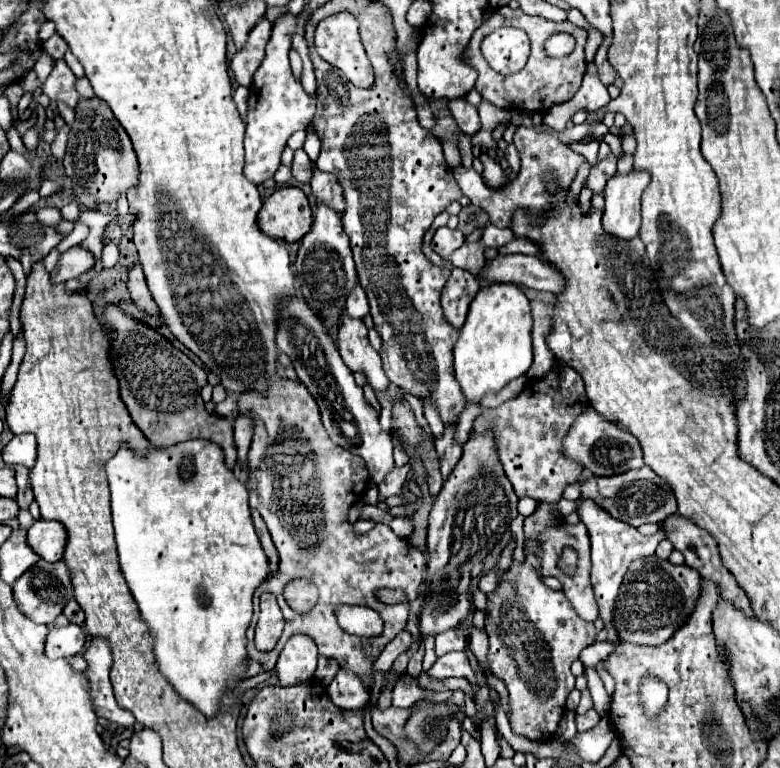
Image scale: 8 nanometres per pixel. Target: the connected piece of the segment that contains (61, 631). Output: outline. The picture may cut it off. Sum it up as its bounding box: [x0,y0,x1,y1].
[47,625,85,659]

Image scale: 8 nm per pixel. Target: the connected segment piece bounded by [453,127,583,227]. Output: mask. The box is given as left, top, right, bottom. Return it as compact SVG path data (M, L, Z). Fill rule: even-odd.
M517 127L513 143L521 155L521 171L513 181L509 182L509 185L505 185L505 189L497 189L497 191L489 189L475 169L465 169L465 167L453 169L455 179L457 179L463 195L467 195L471 199L471 203L477 205L479 209L485 209L485 213L489 215L489 223L495 223L497 227L509 227L511 225L513 209L531 209L531 211L549 209L549 193L545 189L545 177L549 175L549 171L553 169L559 185L569 187L577 175L579 165L583 163L583 155L579 155L573 149L569 149L567 145L563 145L553 135L553 131L541 131L539 133L531 127Z

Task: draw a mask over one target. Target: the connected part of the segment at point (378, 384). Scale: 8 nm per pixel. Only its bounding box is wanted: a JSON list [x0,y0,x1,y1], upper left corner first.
[337,315,389,393]

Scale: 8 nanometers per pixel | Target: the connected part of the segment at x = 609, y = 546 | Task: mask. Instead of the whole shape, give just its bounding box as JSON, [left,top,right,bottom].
[577,499,667,643]

